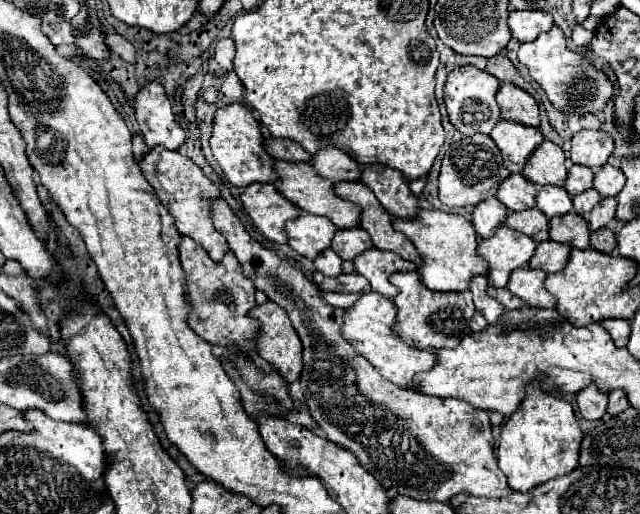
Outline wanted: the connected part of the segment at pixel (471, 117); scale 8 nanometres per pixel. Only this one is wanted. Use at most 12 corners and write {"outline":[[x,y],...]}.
{"outline":[[452,70],[444,104],[464,136],[488,136],[500,120],[498,78]]}

